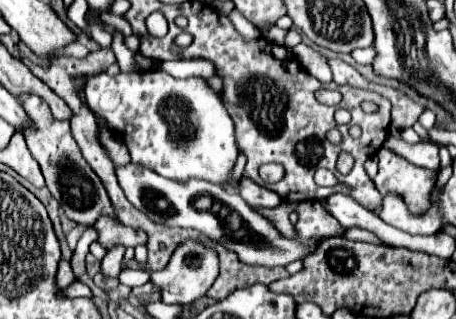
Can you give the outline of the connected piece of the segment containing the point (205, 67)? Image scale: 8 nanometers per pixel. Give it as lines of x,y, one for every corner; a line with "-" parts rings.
202,58
164,61
161,69
178,79
193,76
208,79
216,74
214,65

